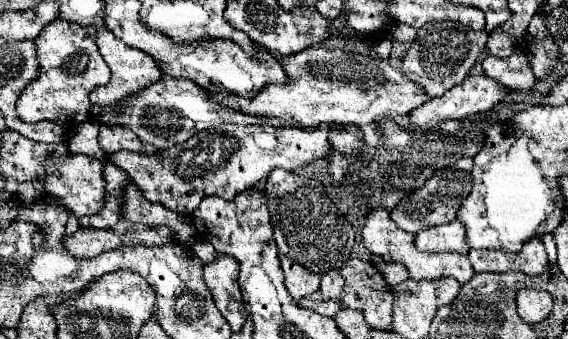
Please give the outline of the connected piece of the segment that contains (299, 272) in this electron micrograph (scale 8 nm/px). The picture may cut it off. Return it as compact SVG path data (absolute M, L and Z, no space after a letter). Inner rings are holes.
M280 255L280 263L286 275L286 289L294 297L294 301L310 297L320 289L320 275L306 271L306 267L294 263L292 259L286 259L284 255Z

